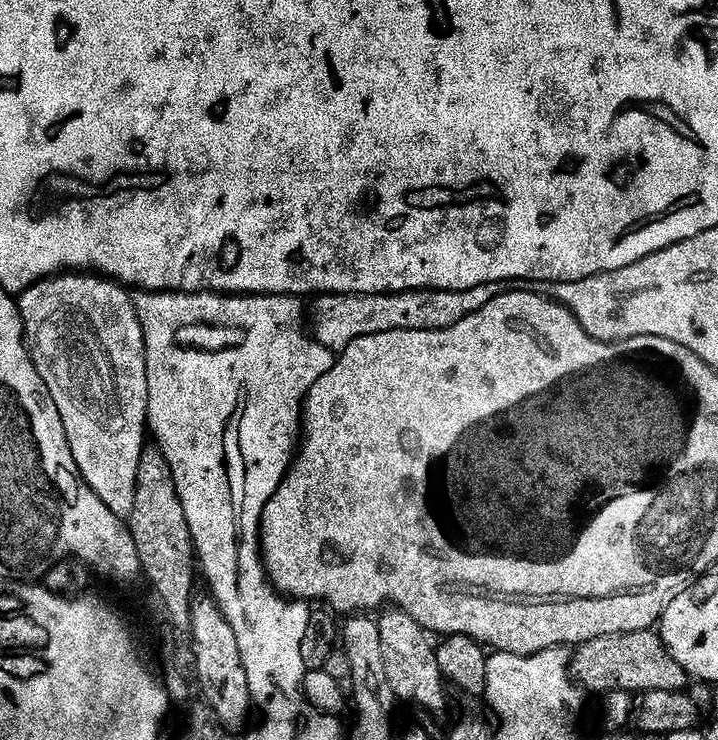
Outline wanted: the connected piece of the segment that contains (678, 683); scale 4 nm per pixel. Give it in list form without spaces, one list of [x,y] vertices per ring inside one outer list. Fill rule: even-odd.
[[[655,631],[619,632],[594,638],[579,645],[570,656],[570,672],[577,685],[585,684],[592,692],[631,692],[645,694],[650,691],[683,692],[689,686],[688,671],[669,654],[668,647]]]

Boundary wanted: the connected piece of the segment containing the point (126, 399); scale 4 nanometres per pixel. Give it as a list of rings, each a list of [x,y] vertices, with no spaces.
[[[84,270],[49,276],[18,296],[24,343],[62,414],[76,470],[121,518],[134,510],[138,458],[148,432],[146,346],[132,298],[125,285]]]

